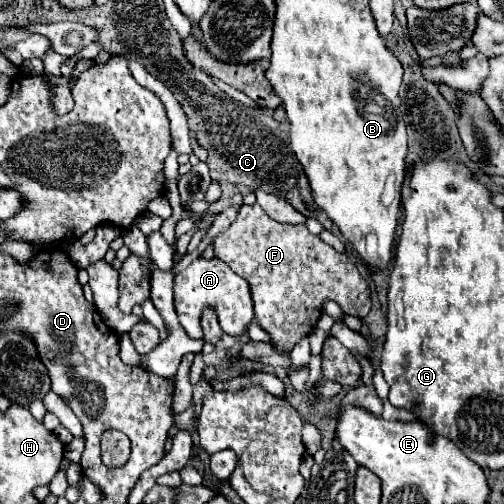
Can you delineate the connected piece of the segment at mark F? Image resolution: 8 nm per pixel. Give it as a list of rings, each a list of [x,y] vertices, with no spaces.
[[[244,204],[230,228],[214,238],[214,256],[226,262],[238,276],[248,280],[256,322],[268,332],[270,344],[278,352],[290,352],[300,338],[308,336],[316,328],[322,304],[328,300],[340,304],[346,314],[358,314],[358,318],[364,318],[370,312],[368,284],[344,254],[322,242],[320,236],[310,234],[304,224],[282,224],[272,220],[258,204]]]

